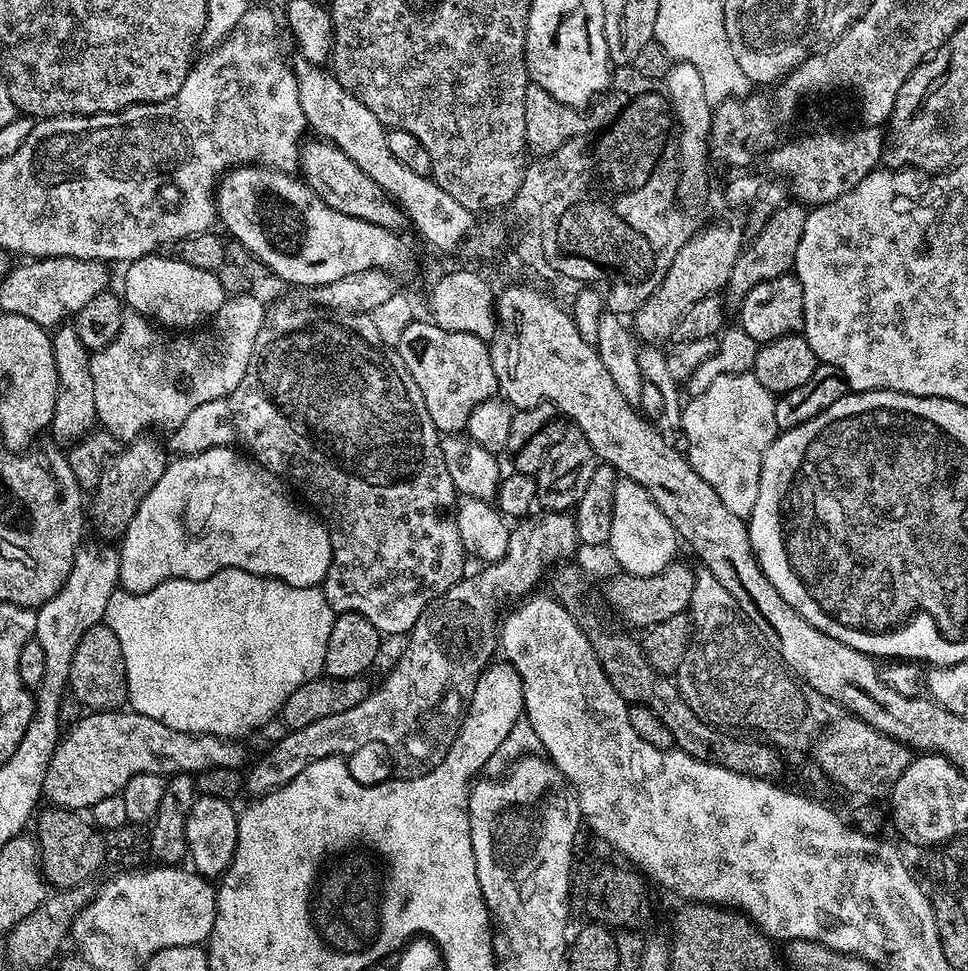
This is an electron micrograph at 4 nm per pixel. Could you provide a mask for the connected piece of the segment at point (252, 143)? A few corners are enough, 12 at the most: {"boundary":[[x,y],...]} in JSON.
{"boundary":[[252,6],[145,120],[57,138],[92,166],[24,258],[131,262],[201,236],[237,166],[309,127]]}

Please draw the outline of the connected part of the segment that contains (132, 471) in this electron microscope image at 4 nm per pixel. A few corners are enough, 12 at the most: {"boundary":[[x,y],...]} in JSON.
{"boundary":[[149,438],[112,460],[90,500],[101,541],[123,537],[169,457]]}

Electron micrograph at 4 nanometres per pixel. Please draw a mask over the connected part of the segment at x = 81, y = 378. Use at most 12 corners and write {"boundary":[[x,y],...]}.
{"boundary":[[72,326],[51,337],[58,398],[50,436],[79,444],[98,424],[91,355]]}

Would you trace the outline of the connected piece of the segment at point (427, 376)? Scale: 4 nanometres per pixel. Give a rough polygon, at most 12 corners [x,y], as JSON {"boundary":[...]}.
{"boundary":[[413,322],[398,345],[437,433],[498,392],[489,345]]}

